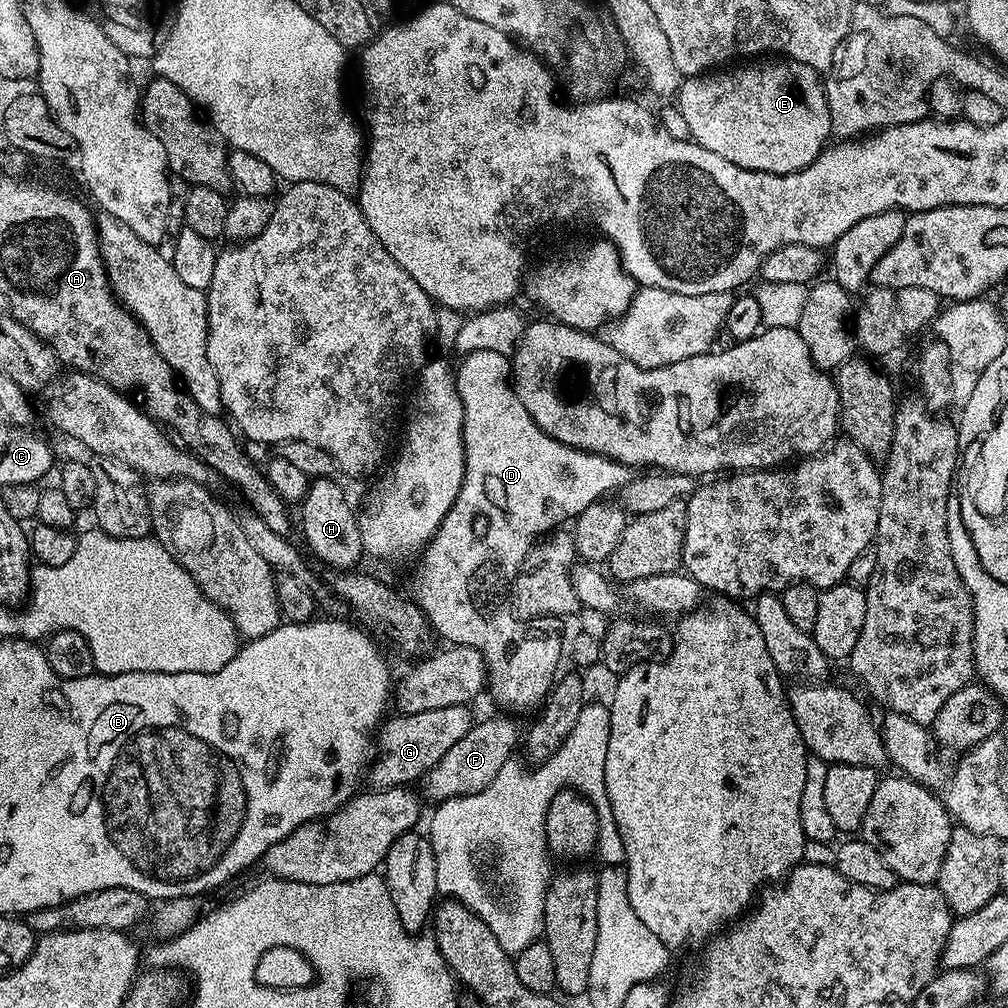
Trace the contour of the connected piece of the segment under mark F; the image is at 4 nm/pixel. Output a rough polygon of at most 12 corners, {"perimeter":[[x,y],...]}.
{"perimeter":[[513,717],[473,723],[423,781],[432,802],[494,782],[520,740]]}

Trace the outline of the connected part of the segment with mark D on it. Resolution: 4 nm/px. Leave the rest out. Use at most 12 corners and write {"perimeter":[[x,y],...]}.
{"perimeter":[[512,361],[455,365],[464,477],[415,561],[433,633],[539,709],[563,640],[528,640],[532,546],[634,477],[550,438]]}

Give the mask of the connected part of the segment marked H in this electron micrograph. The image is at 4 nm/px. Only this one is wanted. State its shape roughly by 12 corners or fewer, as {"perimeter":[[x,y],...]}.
{"perimeter":[[330,480],[298,505],[308,548],[332,570],[365,555],[357,511]]}

